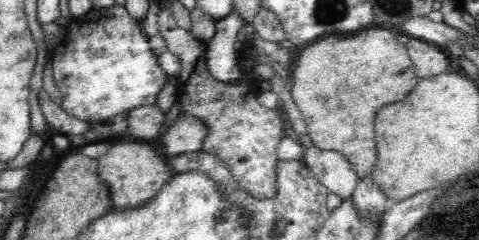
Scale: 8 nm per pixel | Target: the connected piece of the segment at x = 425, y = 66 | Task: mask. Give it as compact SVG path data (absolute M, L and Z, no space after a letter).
M412 36L405 45L419 79L434 78L436 75L449 73L449 54L446 50L426 40L415 39Z

